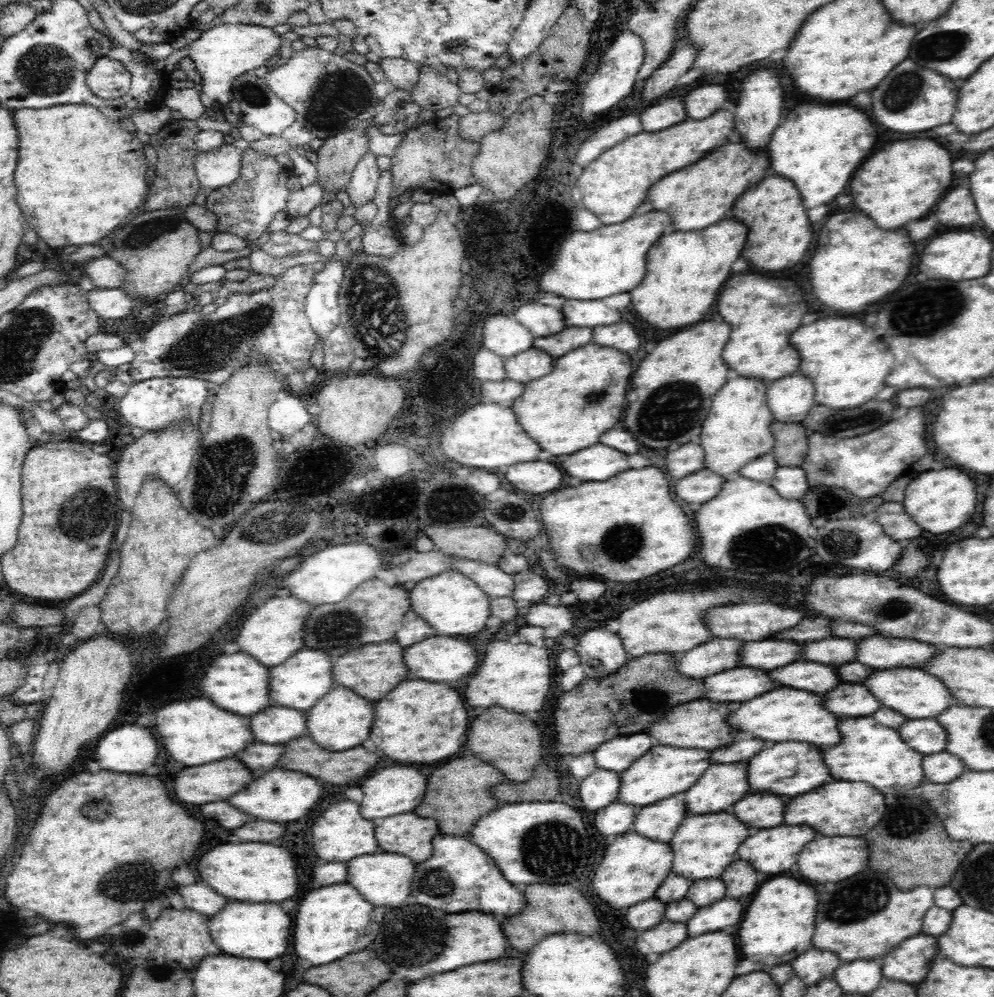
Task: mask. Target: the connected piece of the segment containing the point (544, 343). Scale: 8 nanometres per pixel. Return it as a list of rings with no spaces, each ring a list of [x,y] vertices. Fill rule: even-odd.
[[[564,328],[556,334],[534,338],[534,348],[538,348],[554,358],[564,356],[570,350],[576,350],[592,342],[590,328]]]

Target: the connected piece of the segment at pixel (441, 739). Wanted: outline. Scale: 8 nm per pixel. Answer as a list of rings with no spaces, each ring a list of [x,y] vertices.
[[[404,680],[386,698],[376,702],[376,718],[372,724],[370,738],[376,742],[378,750],[388,758],[402,764],[436,764],[446,762],[448,756],[456,754],[462,744],[466,744],[466,732],[470,728],[468,714],[462,698],[448,684],[424,682],[424,680]]]

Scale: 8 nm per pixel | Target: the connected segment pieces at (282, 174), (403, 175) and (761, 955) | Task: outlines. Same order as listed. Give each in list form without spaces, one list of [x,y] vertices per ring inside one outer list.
[[[249,147],[242,155],[240,176],[231,185],[211,191],[204,205],[217,214],[218,226],[215,232],[231,232],[254,241],[268,231],[270,222],[278,212],[288,210],[288,197],[294,190],[301,188],[294,169],[282,167],[275,156],[259,154]]]
[[[437,119],[426,121],[416,128],[410,128],[406,137],[391,158],[393,178],[389,213],[394,212],[396,200],[412,188],[425,187],[444,190],[443,194],[452,194],[454,189],[475,184],[472,174],[472,160],[480,153],[480,144],[462,139],[450,130],[436,127]]]
[[[776,876],[764,882],[754,892],[738,930],[738,942],[744,958],[750,958],[754,962],[764,960],[764,970],[772,968],[778,962],[784,964],[794,960],[798,954],[812,946],[816,910],[818,910],[816,890],[804,884],[804,880]]]

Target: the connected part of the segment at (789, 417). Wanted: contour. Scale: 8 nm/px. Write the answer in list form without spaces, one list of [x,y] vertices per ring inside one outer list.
[[[792,374],[768,384],[768,407],[774,421],[801,423],[815,405],[814,384],[802,374]]]

